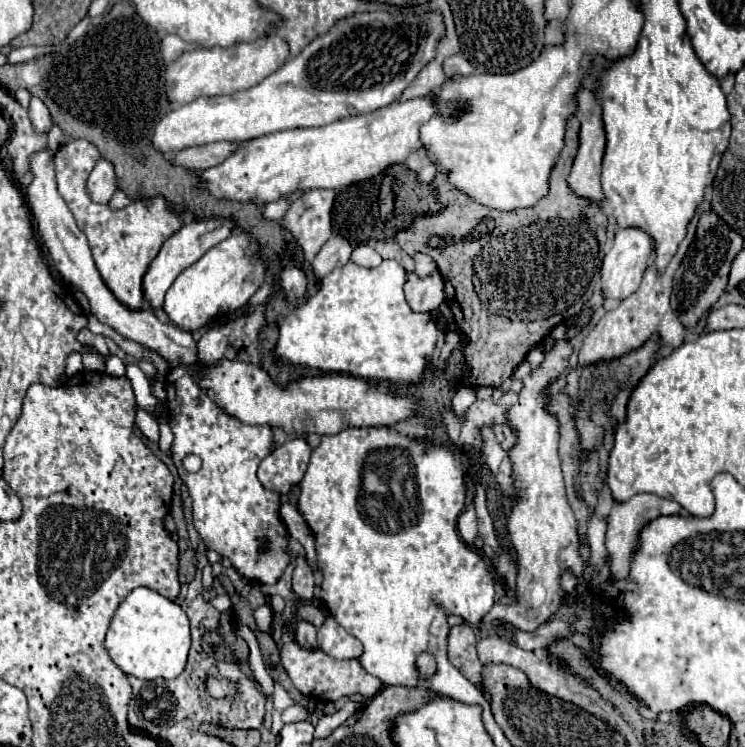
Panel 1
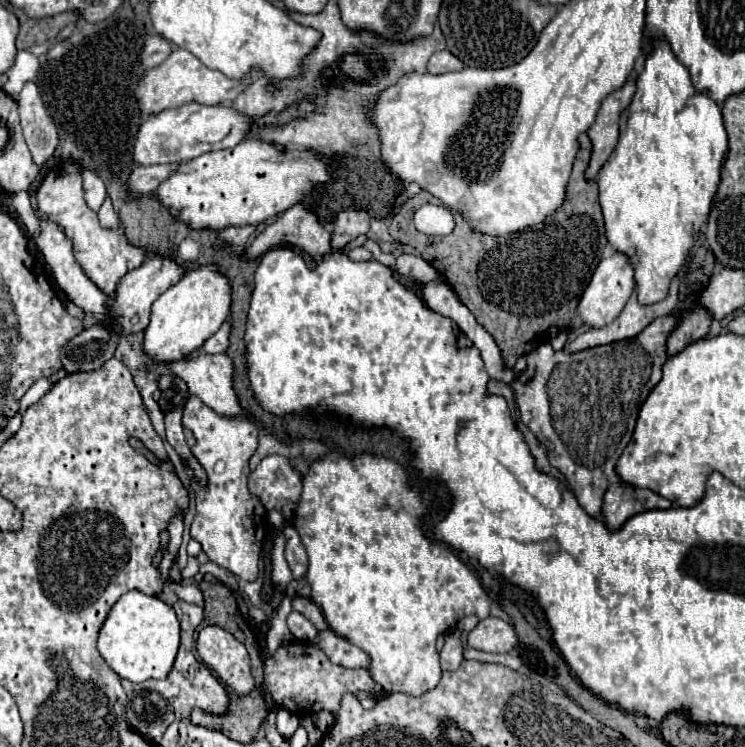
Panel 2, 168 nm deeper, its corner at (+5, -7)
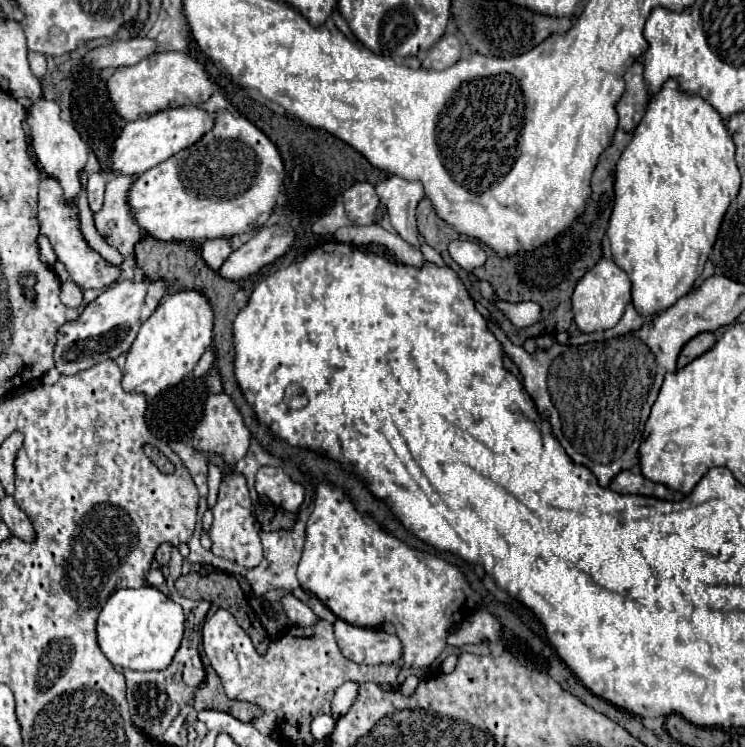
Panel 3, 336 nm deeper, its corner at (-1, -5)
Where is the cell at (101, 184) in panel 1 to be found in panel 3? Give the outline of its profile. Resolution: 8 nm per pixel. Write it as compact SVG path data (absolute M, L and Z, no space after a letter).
M101 174L89 176L87 194L89 194L89 208L93 212L99 212L101 206L103 206L103 194L105 194L105 178Z

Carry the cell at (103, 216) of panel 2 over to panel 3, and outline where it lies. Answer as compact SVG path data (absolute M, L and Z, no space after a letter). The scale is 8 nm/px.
M129 174L111 176L105 188L103 208L95 214L97 232L109 246L117 248L123 258L133 254L133 246L141 238L141 230L129 206L129 190L135 179Z

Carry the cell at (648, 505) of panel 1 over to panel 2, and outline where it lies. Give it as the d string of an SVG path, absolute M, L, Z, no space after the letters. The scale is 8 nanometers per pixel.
M615 482L607 488L605 496L603 496L603 518L607 522L607 526L611 530L617 530L623 526L623 522L639 512L645 510L665 510L671 508L673 504L655 494L653 490L645 490L645 488L635 488L631 484L625 482Z

